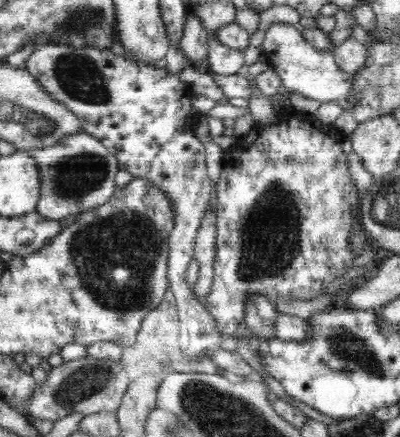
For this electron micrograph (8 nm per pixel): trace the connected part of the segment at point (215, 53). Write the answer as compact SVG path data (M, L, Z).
M209 34L209 52L206 66L209 73L232 75L246 69L244 50L231 50L219 42L213 34Z

